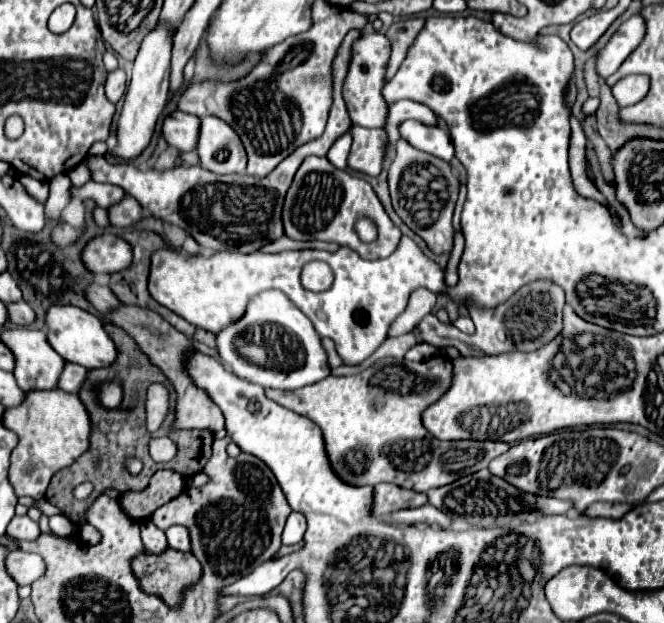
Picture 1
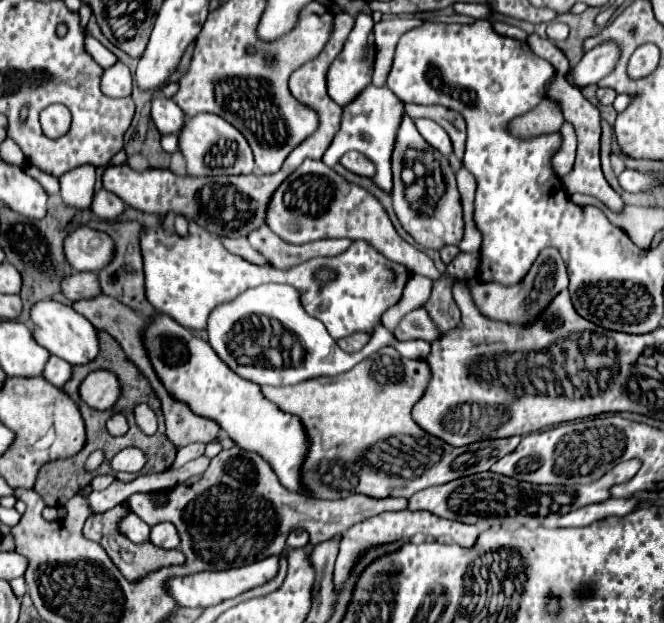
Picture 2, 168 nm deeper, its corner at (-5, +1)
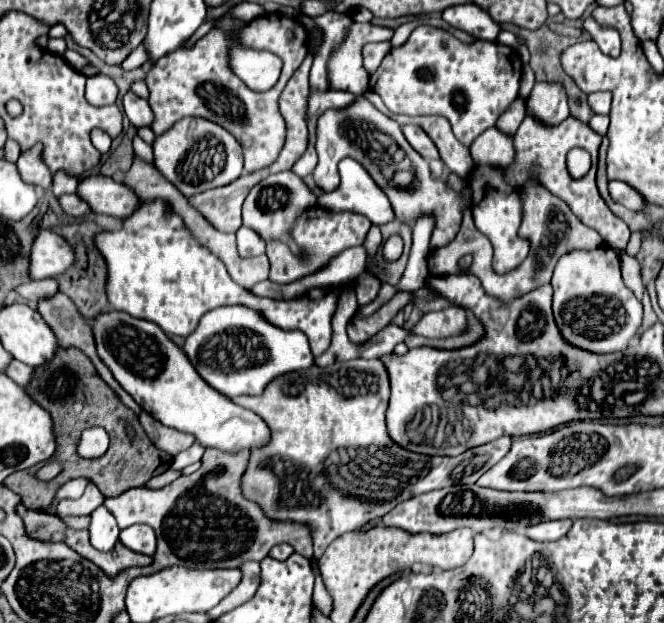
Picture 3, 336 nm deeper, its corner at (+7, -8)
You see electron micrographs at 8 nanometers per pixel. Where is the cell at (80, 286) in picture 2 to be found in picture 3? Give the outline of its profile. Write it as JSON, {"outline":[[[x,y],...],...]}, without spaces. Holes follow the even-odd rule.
{"outline":[[[48,278],[48,280],[32,280],[28,284],[22,284],[20,288],[16,288],[16,292],[24,296],[28,302],[38,302],[38,300],[56,296],[60,288],[58,288],[58,280]]]}

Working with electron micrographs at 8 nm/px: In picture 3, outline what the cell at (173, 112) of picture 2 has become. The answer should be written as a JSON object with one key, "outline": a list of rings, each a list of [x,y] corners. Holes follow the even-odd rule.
{"outline":[[[128,92],[124,98],[124,114],[130,118],[130,122],[136,126],[136,128],[142,128],[142,126],[150,126],[152,120],[154,120],[154,112],[148,104],[148,100],[136,96],[134,92]]]}

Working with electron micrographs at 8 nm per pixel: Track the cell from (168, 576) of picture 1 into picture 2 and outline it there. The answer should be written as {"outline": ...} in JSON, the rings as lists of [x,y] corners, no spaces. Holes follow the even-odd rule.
{"outline":[[[118,505],[102,515],[92,515],[86,525],[84,525],[84,535],[92,541],[98,541],[104,551],[108,553],[108,557],[114,561],[114,565],[122,571],[122,575],[128,579],[128,581],[136,581],[140,577],[144,577],[146,573],[150,571],[156,571],[160,567],[166,567],[166,565],[180,565],[184,563],[184,553],[180,549],[174,549],[174,551],[166,551],[166,549],[160,549],[160,547],[154,547],[152,543],[132,543],[128,541],[124,535],[120,535],[116,531],[116,523],[118,519],[122,519],[124,515],[124,507]]]}

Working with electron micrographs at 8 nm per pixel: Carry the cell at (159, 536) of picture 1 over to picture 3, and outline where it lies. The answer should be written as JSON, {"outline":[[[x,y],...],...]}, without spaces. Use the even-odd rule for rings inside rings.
{"outline":[[[96,508],[92,512],[92,522],[90,522],[90,542],[96,550],[100,552],[110,552],[120,536],[120,528],[116,524],[116,518],[104,508]]]}

